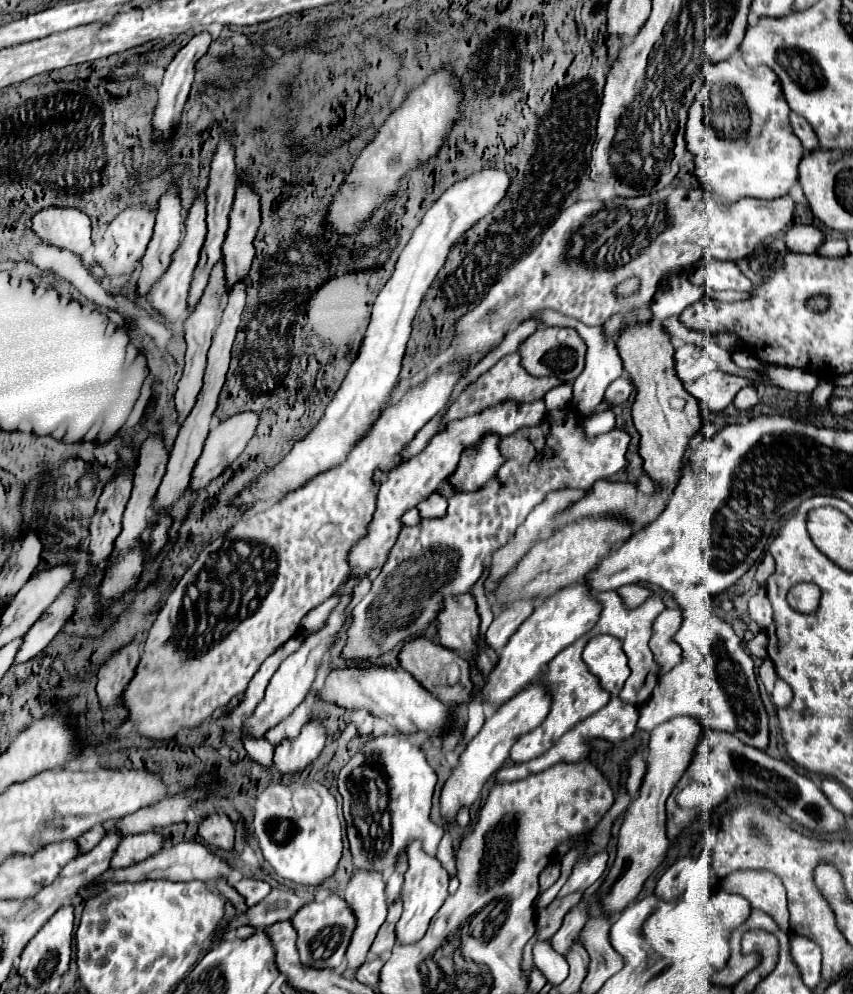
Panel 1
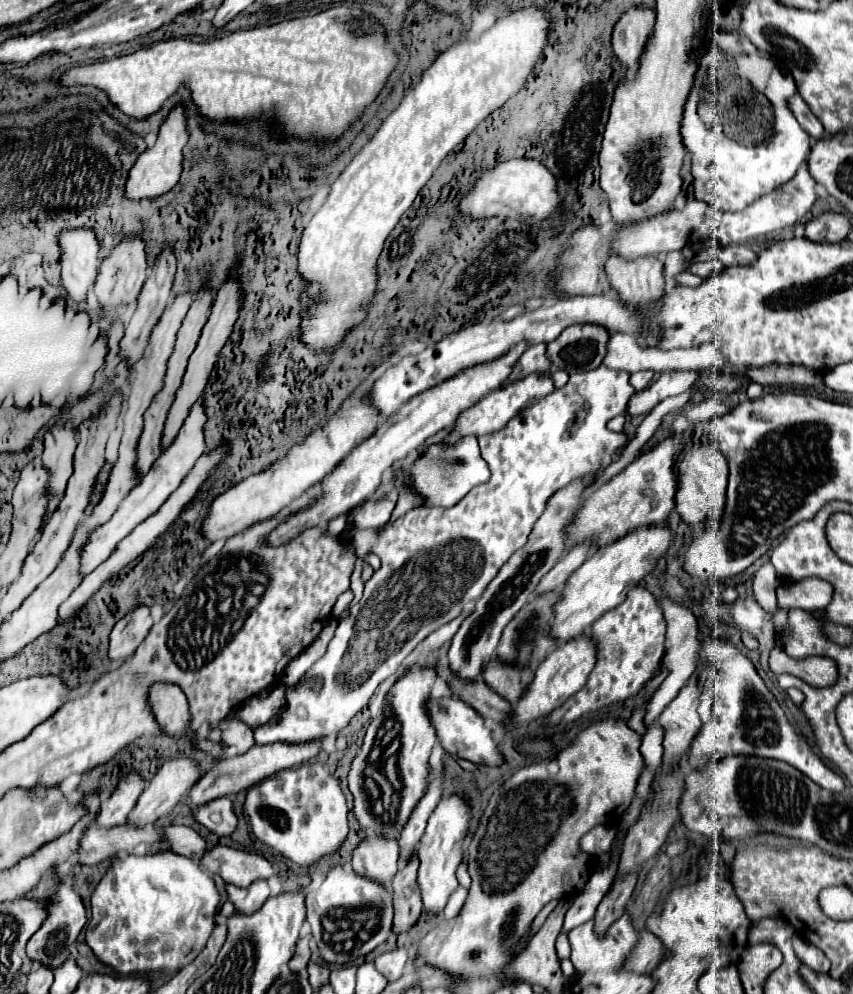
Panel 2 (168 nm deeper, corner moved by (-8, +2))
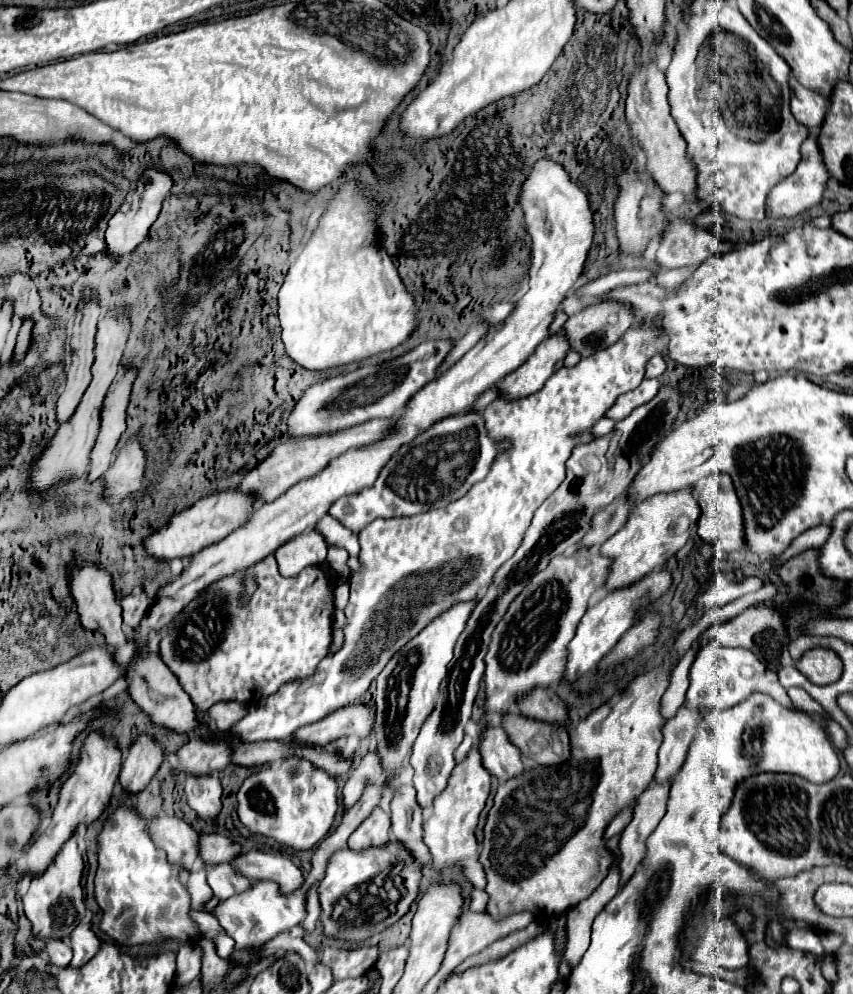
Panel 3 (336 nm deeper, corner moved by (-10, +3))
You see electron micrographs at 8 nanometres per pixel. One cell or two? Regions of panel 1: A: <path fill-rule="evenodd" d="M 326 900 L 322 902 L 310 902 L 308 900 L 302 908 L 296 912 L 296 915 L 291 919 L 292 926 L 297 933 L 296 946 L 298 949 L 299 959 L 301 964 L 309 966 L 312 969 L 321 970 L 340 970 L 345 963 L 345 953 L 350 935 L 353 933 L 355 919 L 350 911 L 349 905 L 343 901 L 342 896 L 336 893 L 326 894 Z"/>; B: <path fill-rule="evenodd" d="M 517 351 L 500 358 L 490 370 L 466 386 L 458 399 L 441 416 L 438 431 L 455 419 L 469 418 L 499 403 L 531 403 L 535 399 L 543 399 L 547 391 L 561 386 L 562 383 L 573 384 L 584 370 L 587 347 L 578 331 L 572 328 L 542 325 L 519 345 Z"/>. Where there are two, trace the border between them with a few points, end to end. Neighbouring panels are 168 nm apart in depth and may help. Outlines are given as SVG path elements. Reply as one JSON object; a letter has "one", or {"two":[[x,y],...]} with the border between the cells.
{"A":"one","B":{"two":[[517,353],[520,364],[529,373],[535,376],[554,375],[563,382]]}}

